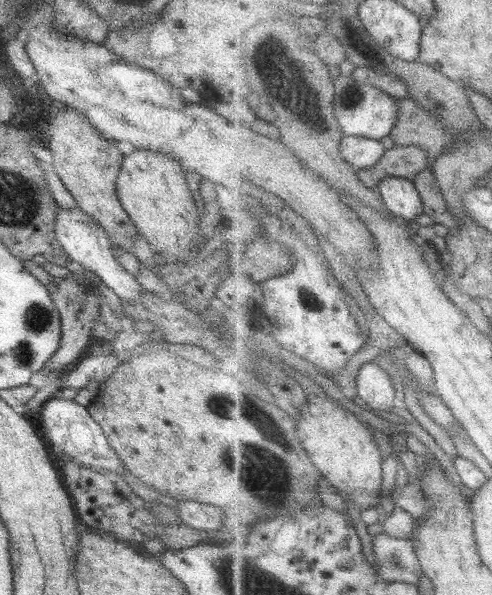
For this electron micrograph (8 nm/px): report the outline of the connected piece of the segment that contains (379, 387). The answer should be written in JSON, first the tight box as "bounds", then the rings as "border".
{"bounds":[357,362,399,419],"border":[[[377,362],[363,364],[357,380],[358,394],[380,416],[391,419],[391,410],[399,404],[397,387],[391,375]]]}

